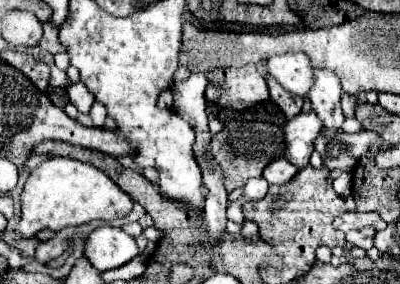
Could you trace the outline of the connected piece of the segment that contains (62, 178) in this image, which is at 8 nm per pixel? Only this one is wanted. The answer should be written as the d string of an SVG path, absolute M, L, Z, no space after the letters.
M52 156L32 170L20 194L20 204L22 214L16 224L16 234L24 238L32 238L44 228L58 232L66 226L80 226L92 220L124 218L132 210L132 198L128 198L102 170L62 156Z

